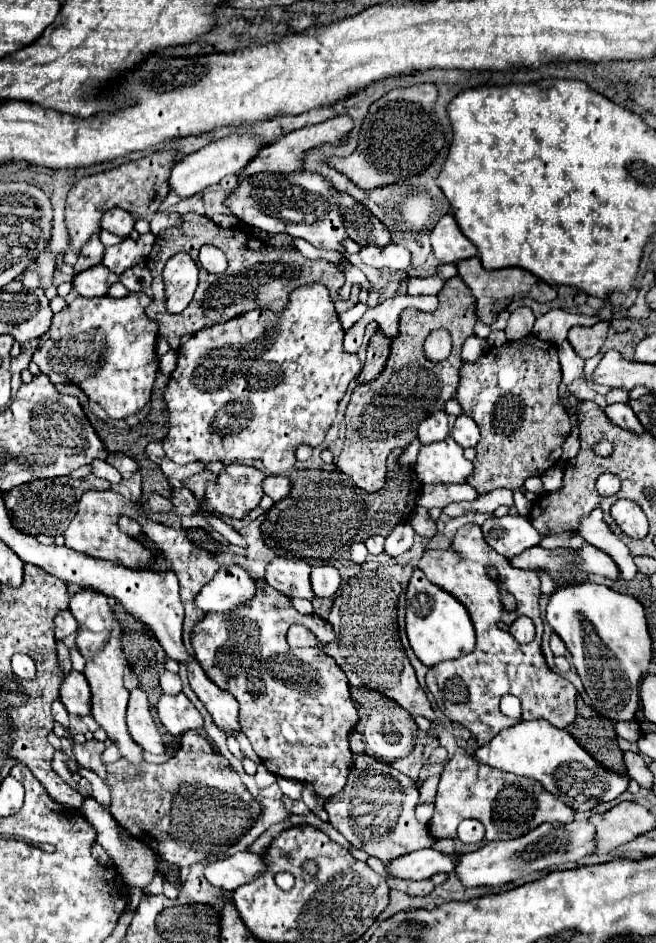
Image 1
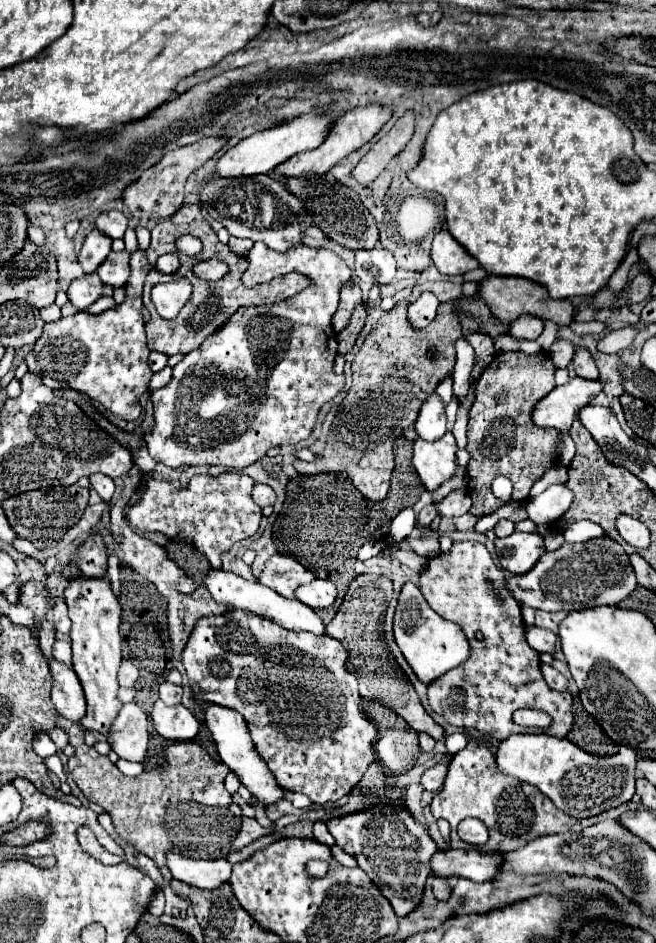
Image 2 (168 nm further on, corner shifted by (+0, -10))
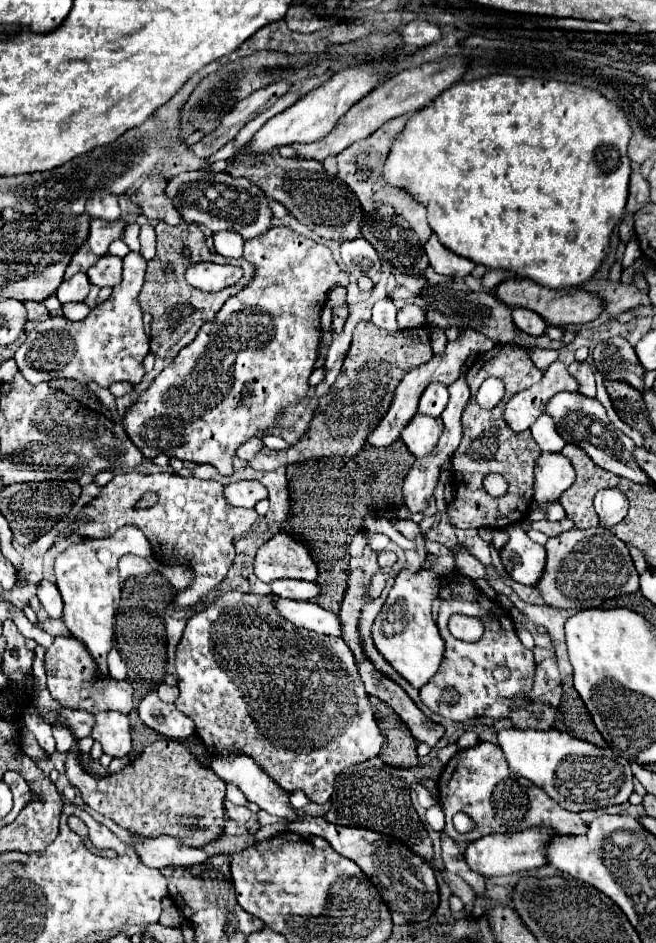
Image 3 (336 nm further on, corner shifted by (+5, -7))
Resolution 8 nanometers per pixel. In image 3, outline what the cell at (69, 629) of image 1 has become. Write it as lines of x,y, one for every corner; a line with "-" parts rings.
41,581
37,587
37,597
43,605
43,609
49,613
49,617
61,617
63,615
63,599
57,591
57,585
49,581

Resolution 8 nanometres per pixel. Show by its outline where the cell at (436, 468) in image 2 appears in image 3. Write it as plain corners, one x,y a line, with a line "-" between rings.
415,413
415,417
401,431
401,439
415,457
425,457
435,447
441,431
443,431
441,417
429,417
429,415

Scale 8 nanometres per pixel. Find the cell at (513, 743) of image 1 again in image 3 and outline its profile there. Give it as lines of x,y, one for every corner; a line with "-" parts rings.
501,729
497,731
497,743
503,749
509,767
541,787
563,809
579,813
591,809
603,809
609,805
627,803
633,793
631,765
617,757
609,747
597,747
593,743
575,739
567,731
535,731
535,729

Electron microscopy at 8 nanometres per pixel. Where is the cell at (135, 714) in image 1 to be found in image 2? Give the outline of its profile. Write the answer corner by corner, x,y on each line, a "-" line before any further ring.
136,702
124,704
110,732
112,750
130,762
146,762
148,758
148,718

